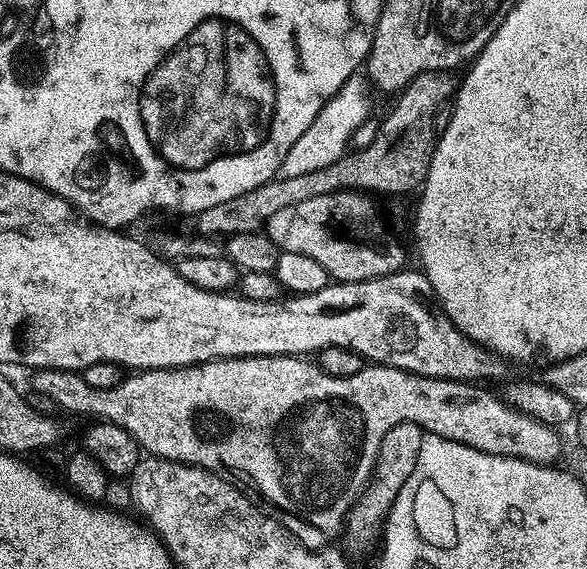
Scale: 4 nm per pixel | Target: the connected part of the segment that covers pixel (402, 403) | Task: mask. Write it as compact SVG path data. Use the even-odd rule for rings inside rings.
M246 356L244 358L222 358L212 362L202 362L196 366L175 366L168 370L143 370L134 373L134 378L122 377L120 383L113 388L93 388L81 372L76 370L60 370L59 368L34 369L31 388L35 392L51 396L57 407L69 414L91 414L95 420L114 422L122 426L137 441L146 455L154 458L166 458L172 462L185 462L188 466L201 466L212 474L220 474L229 482L233 483L238 490L245 493L245 497L251 499L264 514L270 514L283 528L287 528L294 534L303 545L311 550L320 550L328 547L333 537L340 535L345 523L345 516L353 507L353 501L361 495L361 489L369 481L369 474L373 471L375 456L379 452L379 444L383 444L383 436L395 424L404 422L437 422L435 433L447 440L455 440L459 444L467 444L479 452L488 454L502 454L508 458L522 458L528 462L540 462L542 464L556 463L556 458L561 454L561 438L552 426L544 426L535 421L531 416L521 414L512 406L506 404L500 397L497 398L482 387L467 382L453 382L449 378L428 378L422 374L408 374L406 370L400 370L394 366L366 365L365 369L355 372L355 376L336 378L325 374L321 367L301 356Z

